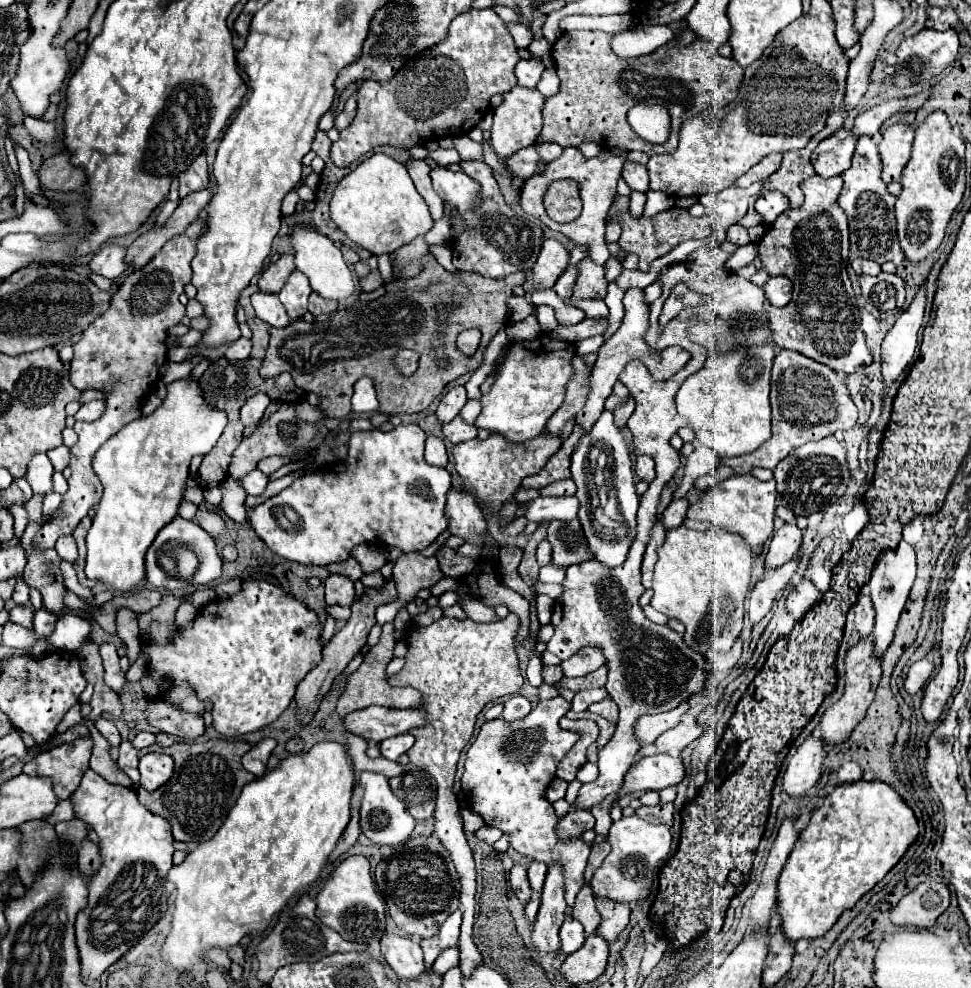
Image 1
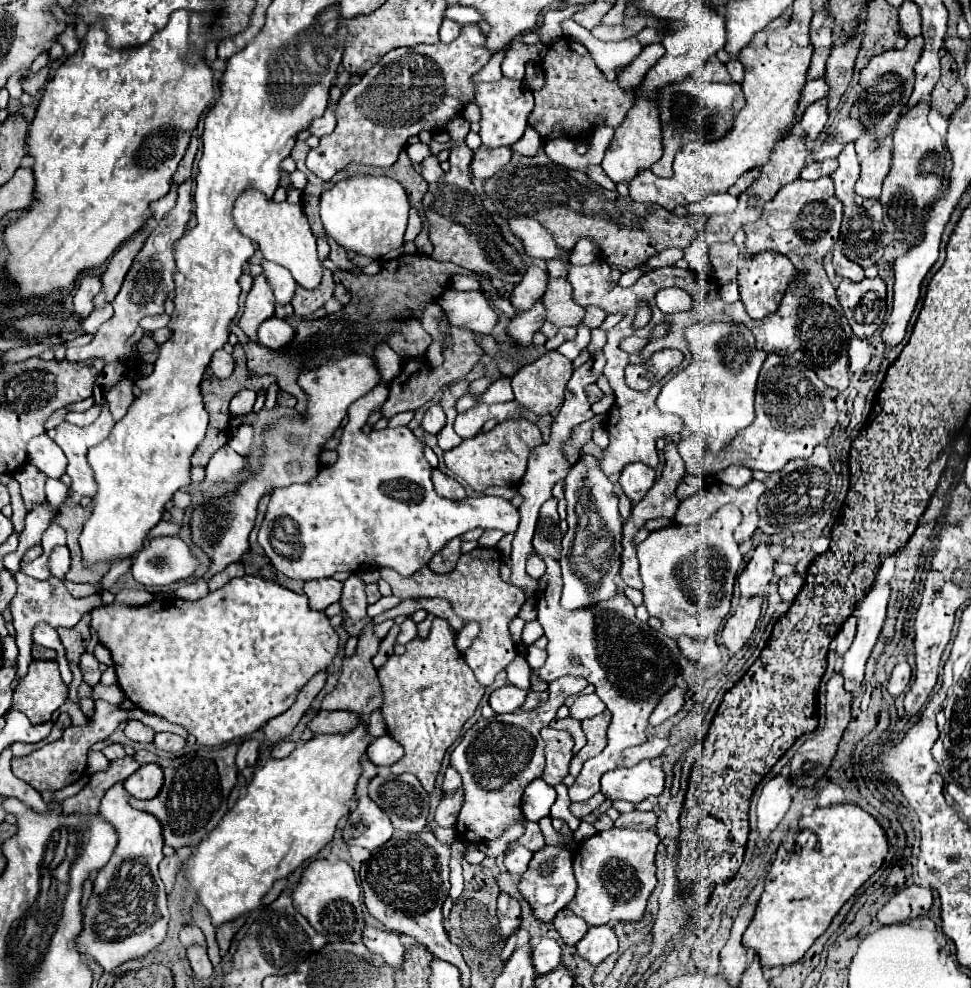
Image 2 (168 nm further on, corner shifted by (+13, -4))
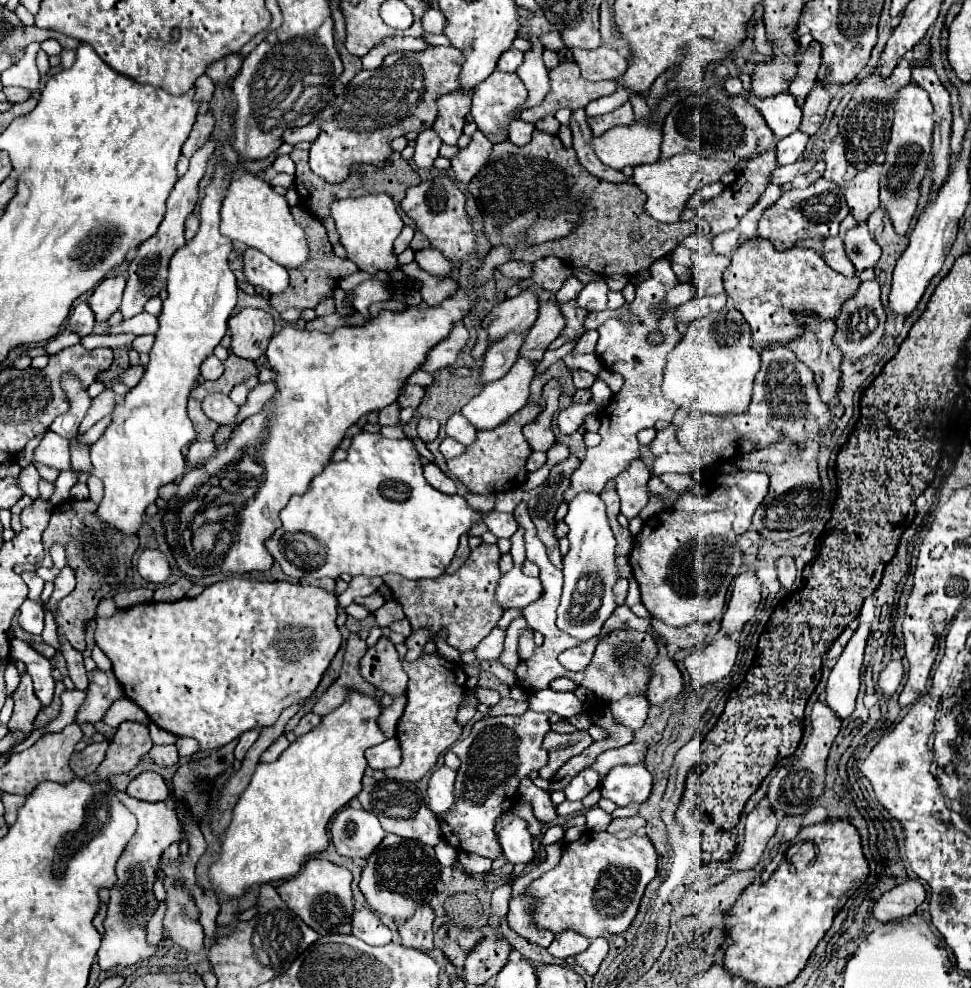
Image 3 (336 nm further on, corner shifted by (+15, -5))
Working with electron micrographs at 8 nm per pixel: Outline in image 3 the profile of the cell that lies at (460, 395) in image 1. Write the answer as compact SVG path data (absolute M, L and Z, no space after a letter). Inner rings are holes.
M420 418L418 422L418 436L424 440L424 442L432 442L438 438L438 430L440 430L440 424L436 418Z

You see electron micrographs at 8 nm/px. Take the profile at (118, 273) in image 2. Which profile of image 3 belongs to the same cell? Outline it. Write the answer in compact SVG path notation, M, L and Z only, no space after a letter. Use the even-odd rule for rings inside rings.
M116 274L108 280L104 280L94 294L88 298L88 306L94 312L96 322L108 322L108 318L120 308L122 302L122 292L124 292L124 276Z

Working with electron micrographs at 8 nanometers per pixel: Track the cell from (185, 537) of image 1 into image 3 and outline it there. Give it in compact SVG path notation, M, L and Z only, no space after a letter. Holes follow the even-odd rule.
M144 550L138 558L138 574L148 580L148 582L156 582L162 584L166 582L166 578L170 576L170 566L166 562L166 558L158 552L158 550Z

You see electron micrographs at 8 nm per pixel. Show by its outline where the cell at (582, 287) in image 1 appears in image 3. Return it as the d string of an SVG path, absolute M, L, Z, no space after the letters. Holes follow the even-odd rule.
M542 304L538 320L528 330L524 344L520 346L520 356L534 364L540 364L548 344L556 340L562 328L564 328L564 318L558 310L558 304Z

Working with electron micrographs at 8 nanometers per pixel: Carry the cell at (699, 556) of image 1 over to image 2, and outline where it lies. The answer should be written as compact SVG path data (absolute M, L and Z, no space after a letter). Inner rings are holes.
M726 505L718 515L700 525L670 525L652 531L646 541L638 545L640 575L644 583L644 605L650 617L662 621L662 633L670 639L682 635L690 639L708 639L718 633L722 621L730 613L734 581L744 557L734 541L734 529L742 521L742 513L734 505Z

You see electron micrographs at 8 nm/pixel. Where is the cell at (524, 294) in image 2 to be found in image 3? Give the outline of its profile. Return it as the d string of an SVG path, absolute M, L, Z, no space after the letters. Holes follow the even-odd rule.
M532 290L498 304L484 320L482 328L488 332L488 342L502 340L508 332L528 332L538 318L538 300Z

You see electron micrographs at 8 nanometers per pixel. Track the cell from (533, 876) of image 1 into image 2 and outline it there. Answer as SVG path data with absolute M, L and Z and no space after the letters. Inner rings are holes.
M514 847L506 853L506 859L504 859L504 865L508 869L508 873L516 875L516 877L522 877L526 873L526 867L532 859L532 851L524 849L524 847Z

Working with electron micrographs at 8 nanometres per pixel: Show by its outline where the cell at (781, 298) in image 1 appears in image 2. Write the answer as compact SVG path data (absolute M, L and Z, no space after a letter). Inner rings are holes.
M764 251L756 255L754 259L746 261L740 271L738 271L738 283L740 283L740 297L746 305L746 311L752 319L762 319L764 315L770 315L778 309L782 295L788 287L788 283L794 279L794 265L790 263L788 257L774 253L774 251Z

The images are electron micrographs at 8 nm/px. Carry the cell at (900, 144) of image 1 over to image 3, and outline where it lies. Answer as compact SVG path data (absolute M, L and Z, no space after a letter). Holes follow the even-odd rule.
M868 166L866 170L858 172L856 178L846 188L846 202L850 206L850 214L858 224L866 222L868 216L878 210L878 182L880 182L880 168Z

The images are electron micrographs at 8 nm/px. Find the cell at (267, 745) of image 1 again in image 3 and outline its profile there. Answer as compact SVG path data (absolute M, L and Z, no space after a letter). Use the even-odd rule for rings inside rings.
M248 730L248 732L244 732L240 738L238 738L238 746L236 746L236 750L234 750L234 756L238 758L238 760L242 760L244 758L244 754L246 754L246 750L258 740L258 730Z

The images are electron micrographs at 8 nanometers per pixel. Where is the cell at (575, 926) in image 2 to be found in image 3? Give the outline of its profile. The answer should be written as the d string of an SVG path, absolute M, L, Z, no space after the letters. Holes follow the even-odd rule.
M560 932L554 936L552 944L548 946L548 952L554 956L554 958L560 958L560 960L566 960L570 956L576 956L580 952L584 952L586 948L590 946L590 940L576 934L576 932Z

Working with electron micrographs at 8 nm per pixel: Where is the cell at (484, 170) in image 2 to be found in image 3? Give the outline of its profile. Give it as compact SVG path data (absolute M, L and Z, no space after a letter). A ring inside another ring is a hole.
M476 130L470 144L452 158L452 170L456 180L470 182L472 176L486 164L490 152L492 152L492 142L480 130Z

